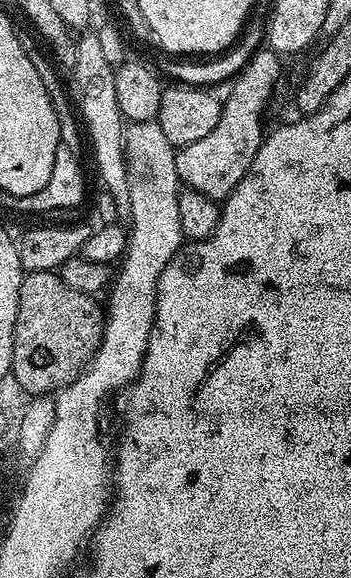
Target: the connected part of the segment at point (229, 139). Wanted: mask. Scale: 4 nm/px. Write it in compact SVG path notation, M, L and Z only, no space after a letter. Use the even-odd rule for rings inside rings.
M260 48L248 60L248 64L238 71L233 79L234 87L230 90L230 95L222 102L220 120L216 120L216 128L208 132L208 136L203 136L201 140L196 140L196 144L188 144L181 147L174 155L178 181L183 187L200 192L213 202L221 203L244 180L244 176L252 168L252 160L256 160L256 152L260 148L264 137L262 130L262 117L266 114L266 105L270 102L270 97L274 94L274 89L278 86L278 81L282 78L283 59L269 48Z

